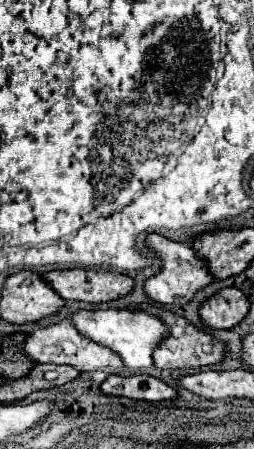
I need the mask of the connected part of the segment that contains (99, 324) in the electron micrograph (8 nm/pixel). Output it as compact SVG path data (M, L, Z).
M126 308L126 310L96 310L96 312L82 310L82 312L74 314L72 320L80 334L118 352L124 366L130 370L142 370L142 368L154 366L152 354L154 354L156 346L168 334L168 326L160 324L154 314L148 314L142 310L130 310L130 308Z

